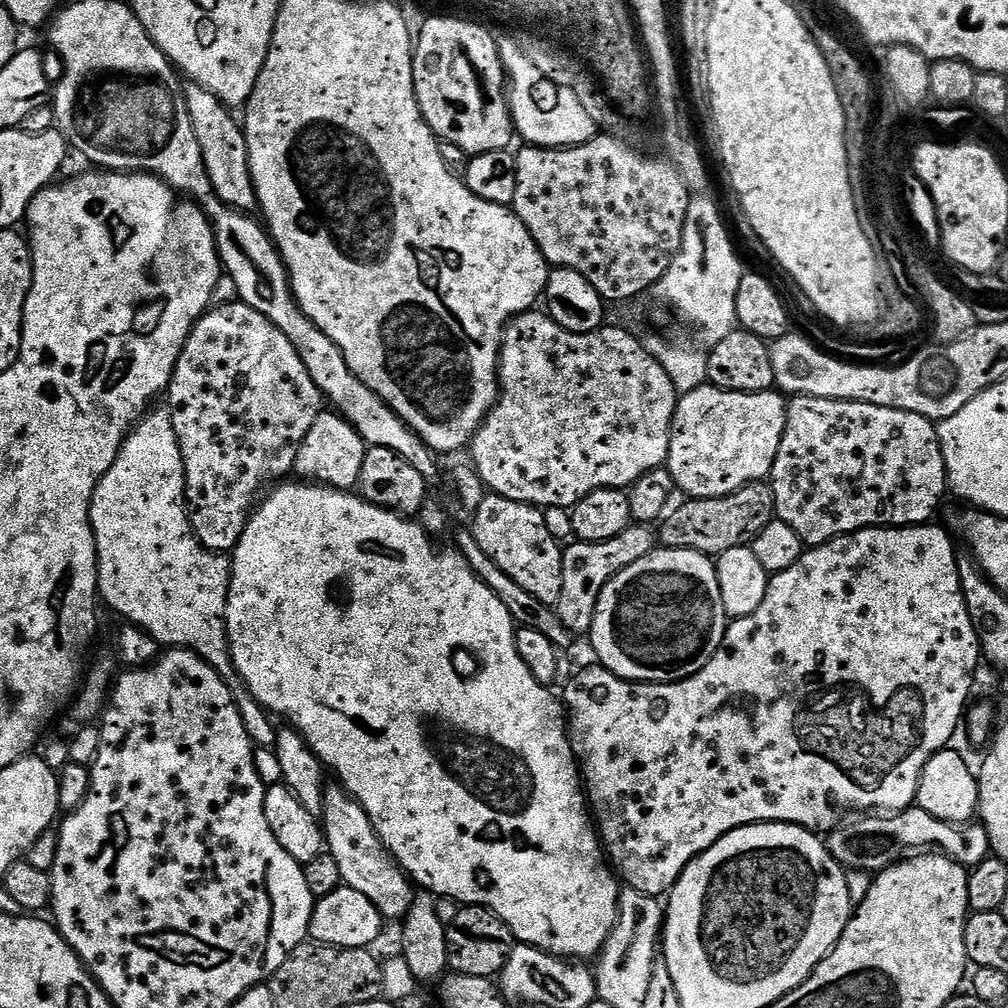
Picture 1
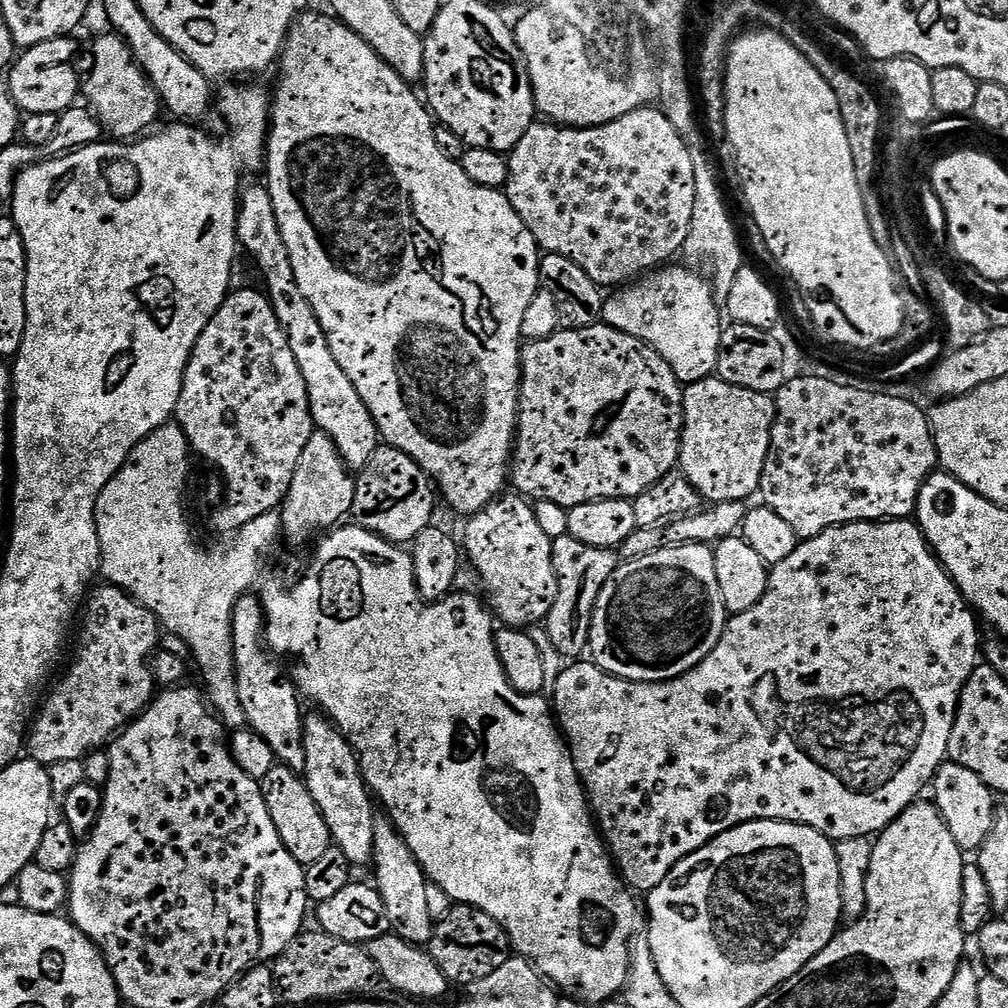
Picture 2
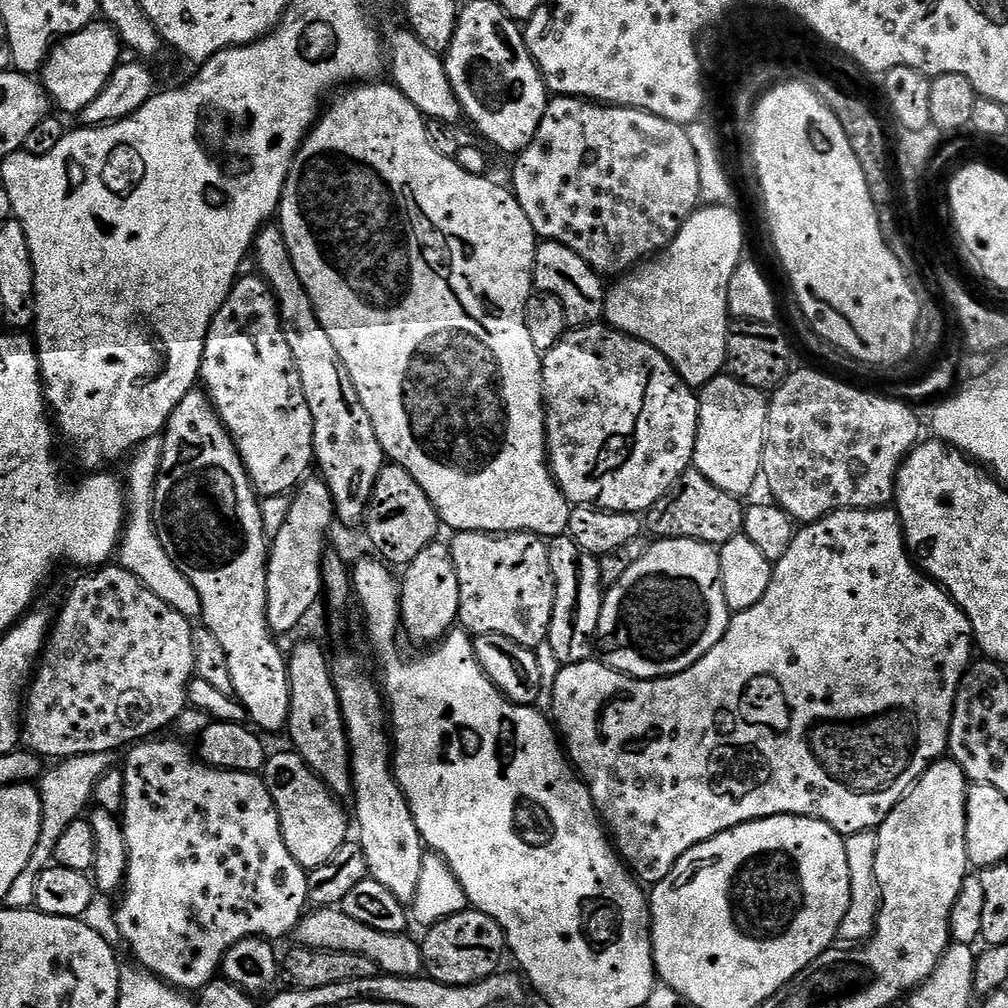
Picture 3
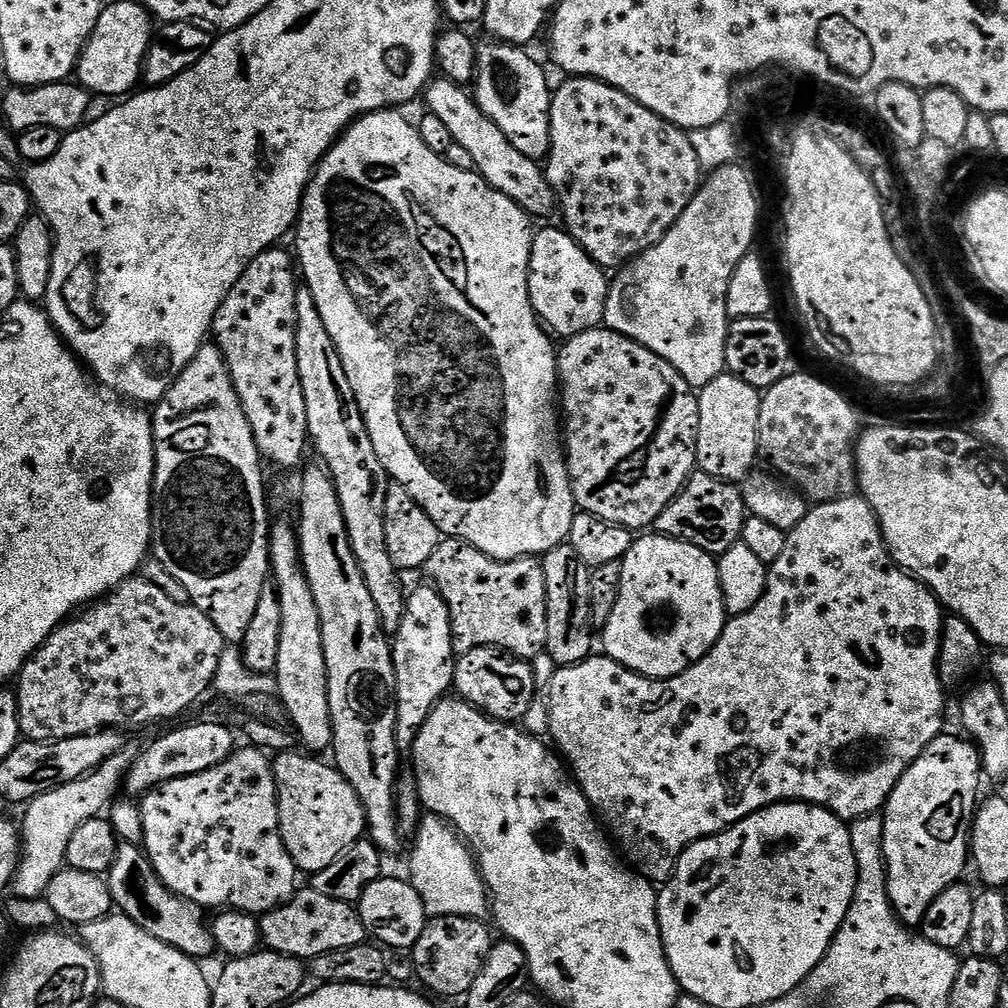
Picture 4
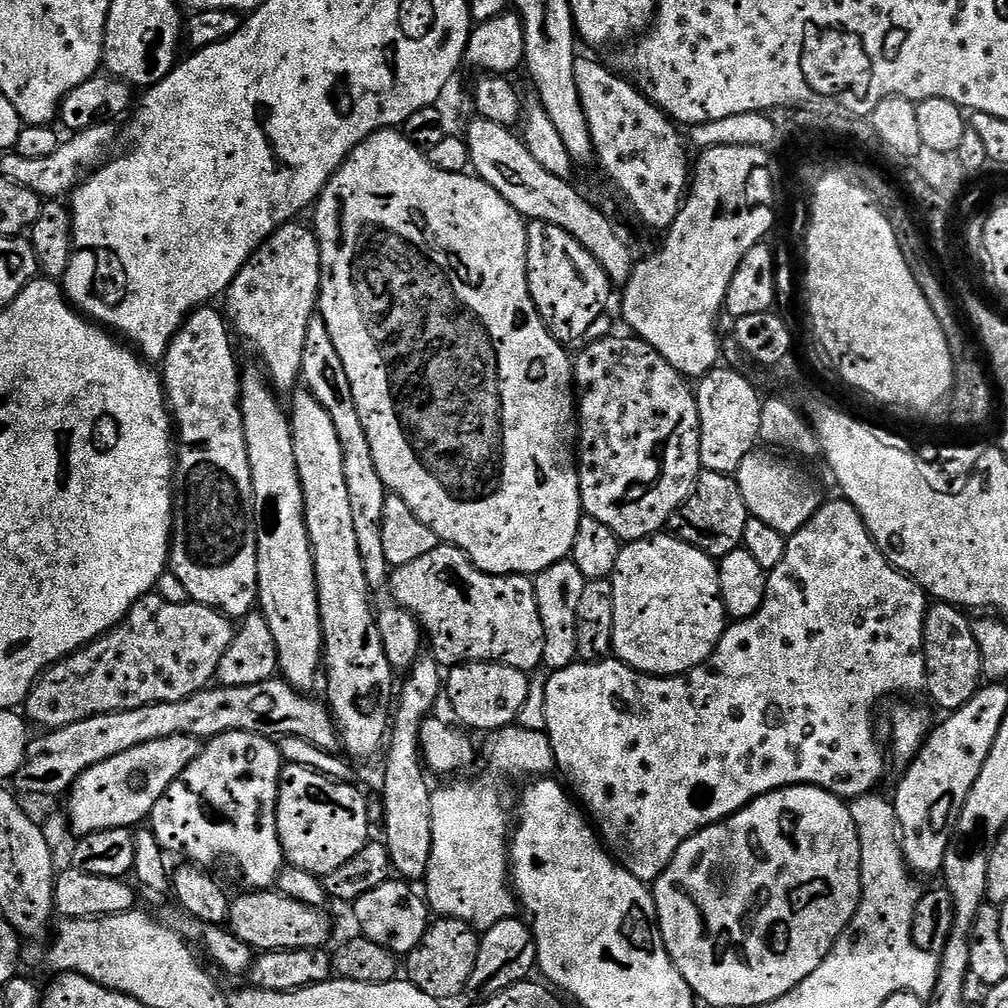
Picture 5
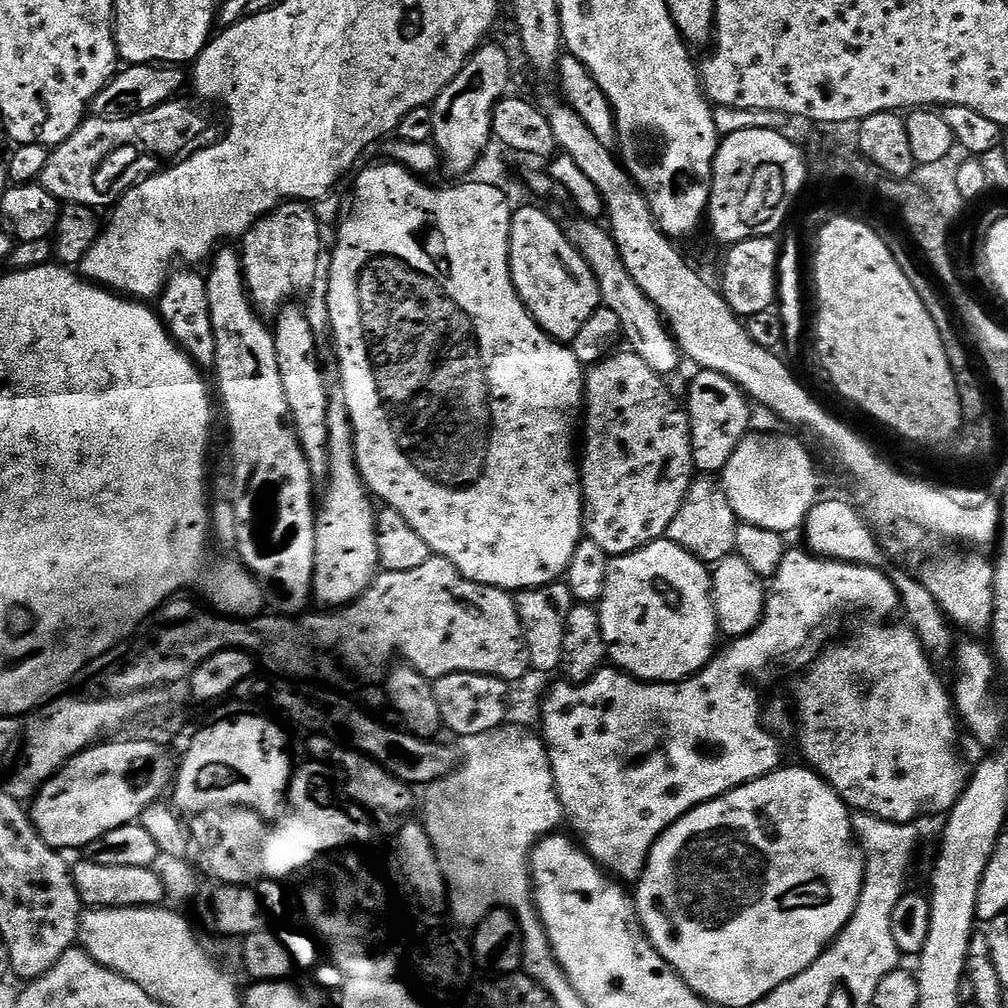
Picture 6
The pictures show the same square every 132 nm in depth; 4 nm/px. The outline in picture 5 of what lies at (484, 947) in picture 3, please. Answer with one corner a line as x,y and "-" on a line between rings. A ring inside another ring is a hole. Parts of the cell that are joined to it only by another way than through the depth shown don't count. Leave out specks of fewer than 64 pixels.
433,919
422,942
418,942
413,952
407,953
407,979
414,986
418,986
418,990
441,1002
452,1000
455,996
463,997
470,982
470,974
474,974
474,966
478,962
480,937
481,933
464,920

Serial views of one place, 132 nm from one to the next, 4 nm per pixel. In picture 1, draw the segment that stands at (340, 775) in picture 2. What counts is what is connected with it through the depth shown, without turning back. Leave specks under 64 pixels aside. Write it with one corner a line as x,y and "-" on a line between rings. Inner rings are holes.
332,782
325,787
322,827
327,855
338,862
343,887
358,890
358,894
370,898
370,902
374,902
374,906
378,906
384,915
385,921
403,921
412,905
413,881
384,845
363,806
339,783

